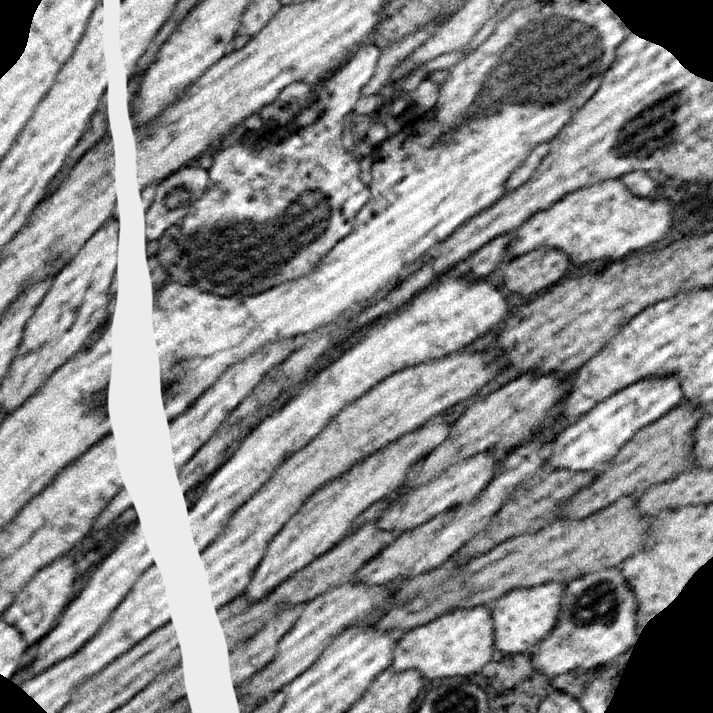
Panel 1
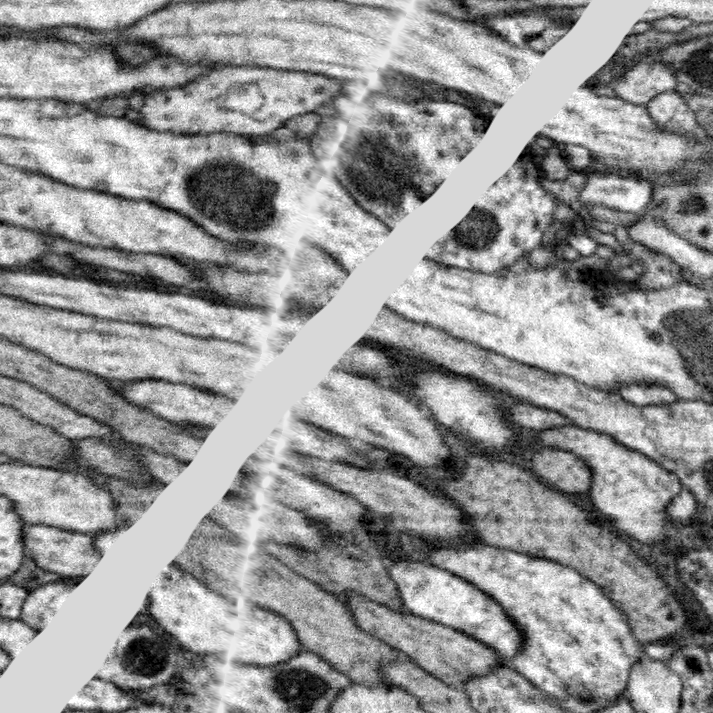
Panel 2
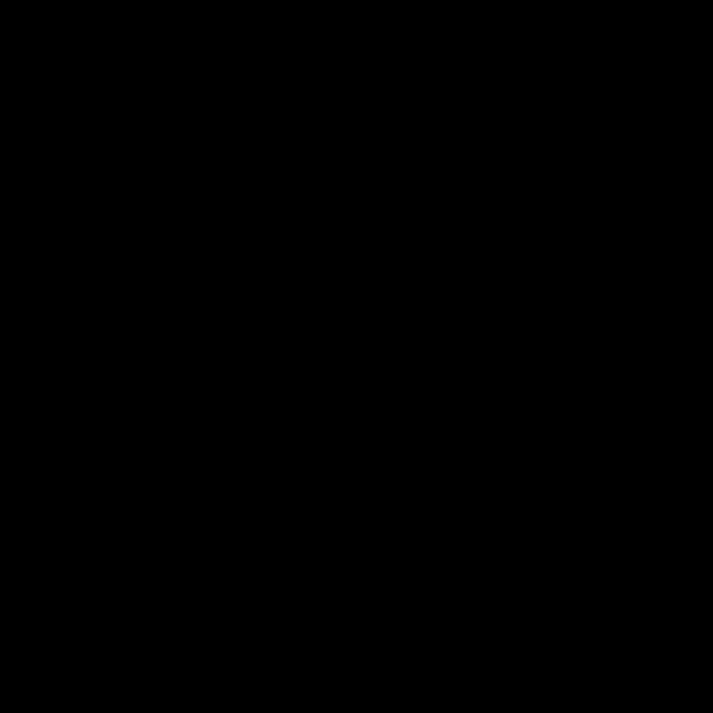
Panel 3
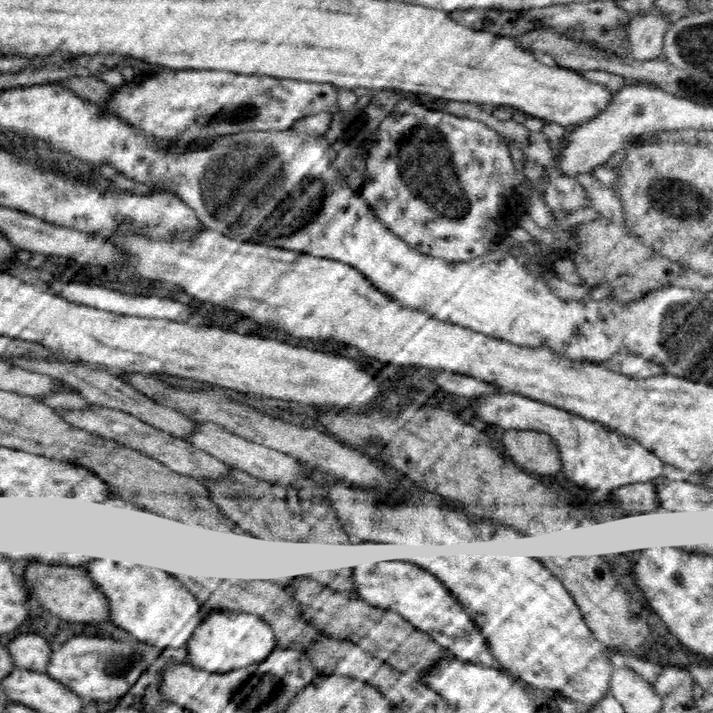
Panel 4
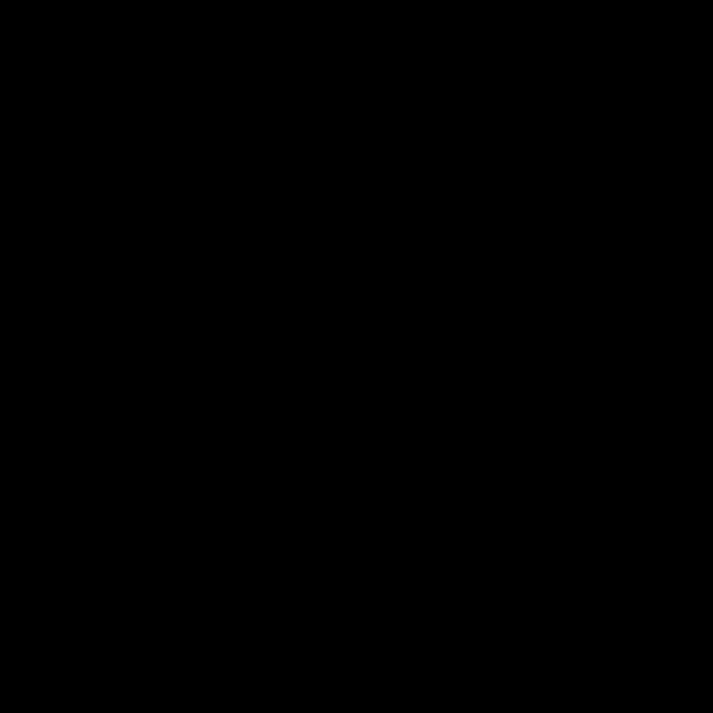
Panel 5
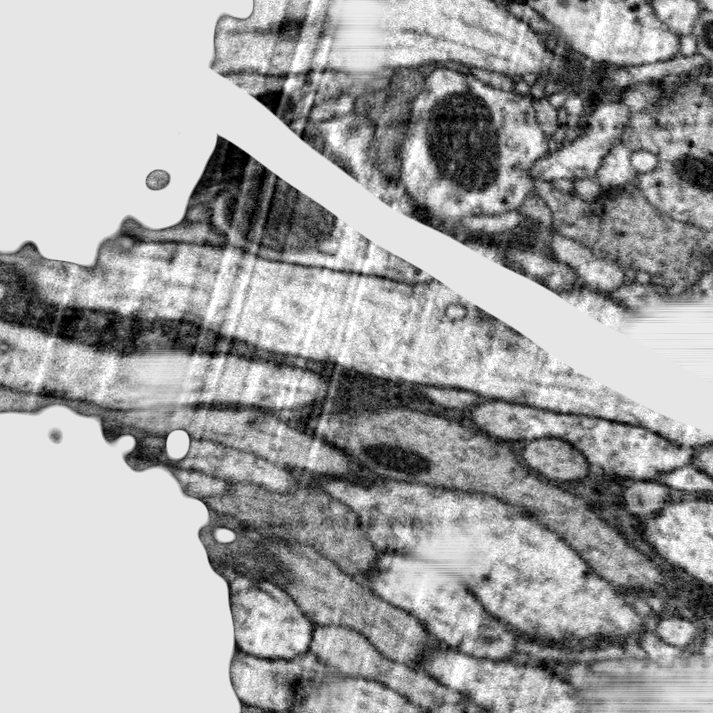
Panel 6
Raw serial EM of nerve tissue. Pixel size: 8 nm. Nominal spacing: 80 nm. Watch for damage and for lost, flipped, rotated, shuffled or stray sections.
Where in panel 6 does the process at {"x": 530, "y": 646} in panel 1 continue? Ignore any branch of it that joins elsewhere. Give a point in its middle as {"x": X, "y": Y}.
{"x": 265, "y": 621}

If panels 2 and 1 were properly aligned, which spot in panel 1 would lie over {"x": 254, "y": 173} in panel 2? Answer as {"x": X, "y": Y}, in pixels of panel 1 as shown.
{"x": 164, "y": 347}

